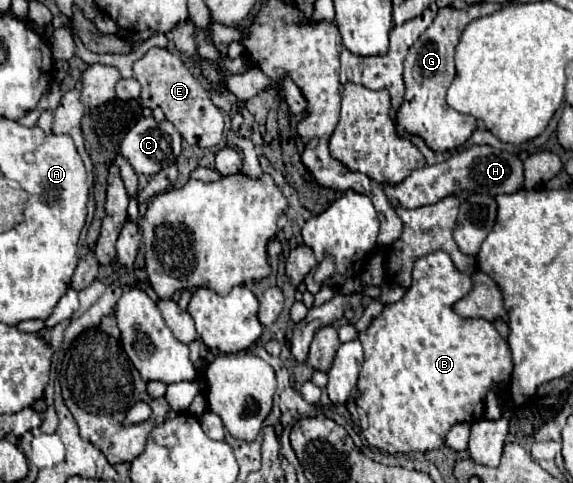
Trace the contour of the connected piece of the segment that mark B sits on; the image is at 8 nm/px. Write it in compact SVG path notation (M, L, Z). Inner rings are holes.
M432 252L414 262L412 286L406 290L404 298L384 306L382 314L376 316L364 332L357 331L352 324L340 327L341 343L360 338L364 346L364 366L346 408L370 446L390 454L436 450L444 444L444 438L454 424L472 424L484 418L490 390L496 390L502 400L508 396L512 378L512 352L508 342L494 330L492 322L462 318L454 312L454 304L470 290L470 276L456 270L446 252Z

